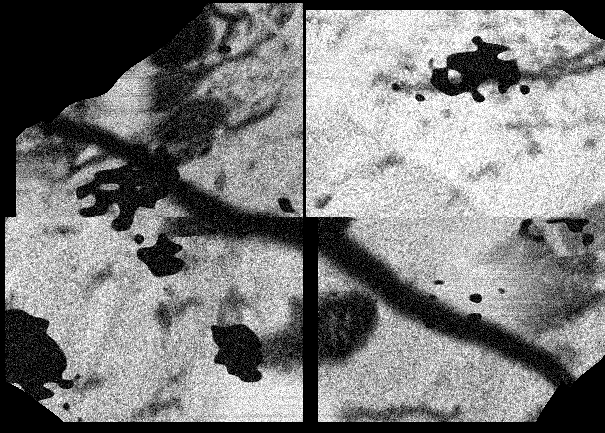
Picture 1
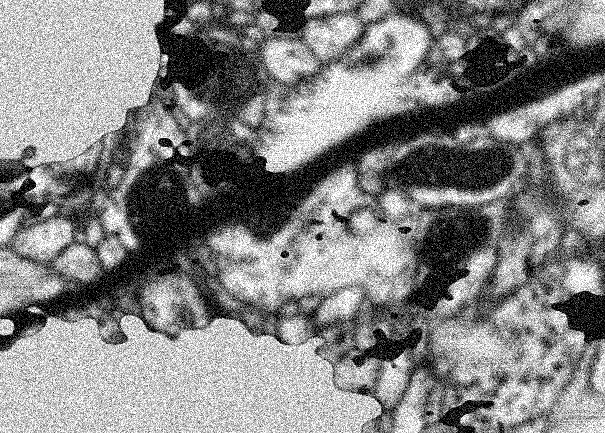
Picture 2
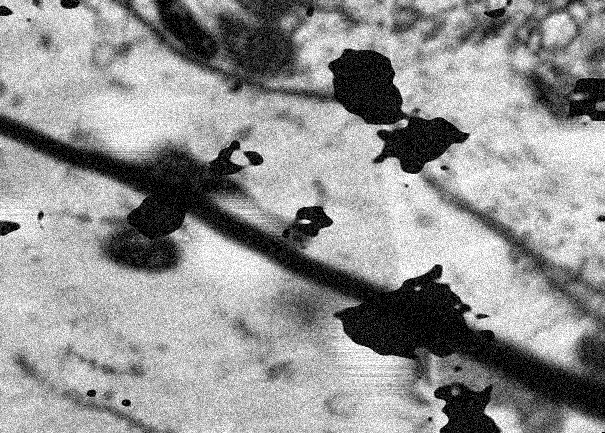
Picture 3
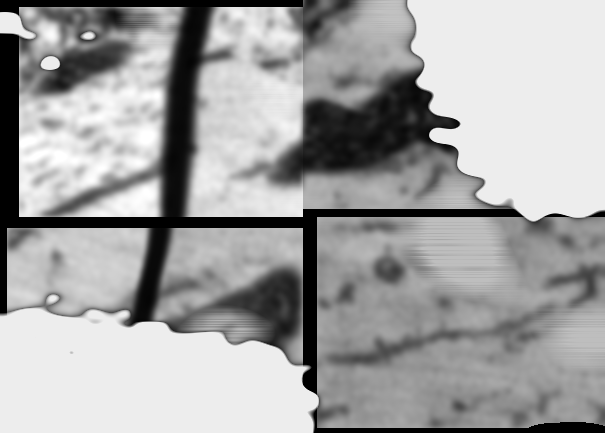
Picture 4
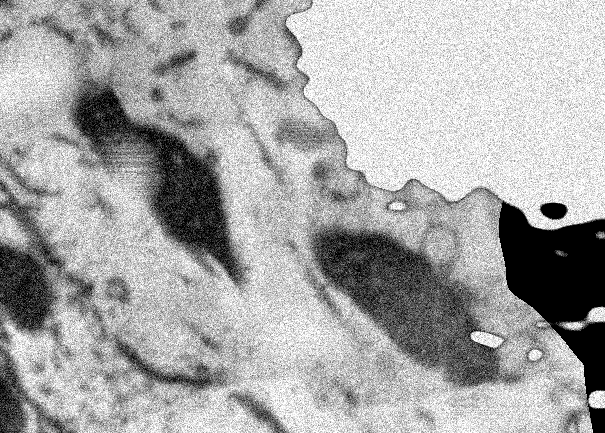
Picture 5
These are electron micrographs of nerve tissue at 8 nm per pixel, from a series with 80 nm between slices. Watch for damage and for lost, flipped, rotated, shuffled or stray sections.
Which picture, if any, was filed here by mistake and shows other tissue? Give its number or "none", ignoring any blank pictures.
2

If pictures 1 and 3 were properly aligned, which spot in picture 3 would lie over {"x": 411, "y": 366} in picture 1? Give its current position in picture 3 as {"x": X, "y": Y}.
{"x": 157, "y": 318}

